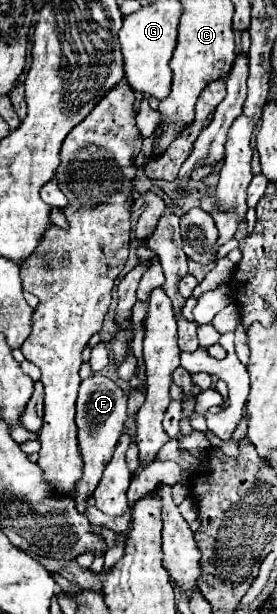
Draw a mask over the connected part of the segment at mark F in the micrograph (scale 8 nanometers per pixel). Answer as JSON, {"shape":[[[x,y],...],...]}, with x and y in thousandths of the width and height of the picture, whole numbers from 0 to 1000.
{"shape":[[[329,609],[321,616],[292,619],[285,648],[278,648],[278,681],[271,681],[278,707],[285,707],[285,730],[292,730],[292,743],[307,752],[300,775],[285,779],[271,792],[271,821],[285,834],[307,831],[314,811],[336,805],[350,785],[365,782],[372,762],[408,739],[408,730],[444,700],[451,681],[458,681],[458,642],[444,632],[430,632],[401,616],[365,612],[365,609]]]}

